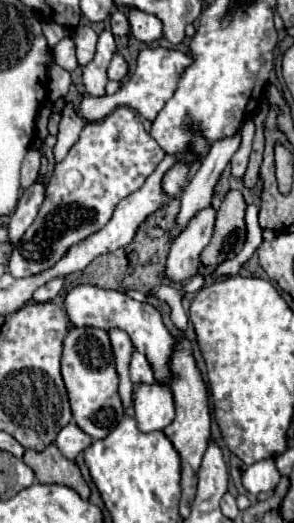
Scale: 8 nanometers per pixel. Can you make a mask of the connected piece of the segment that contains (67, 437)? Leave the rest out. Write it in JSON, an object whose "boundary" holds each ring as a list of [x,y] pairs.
{"boundary":[[[69,422],[67,426],[61,428],[61,432],[57,434],[55,446],[61,450],[61,454],[69,460],[75,460],[75,456],[79,452],[83,452],[89,444],[93,442],[93,438],[89,434],[85,434],[75,422]]]}

